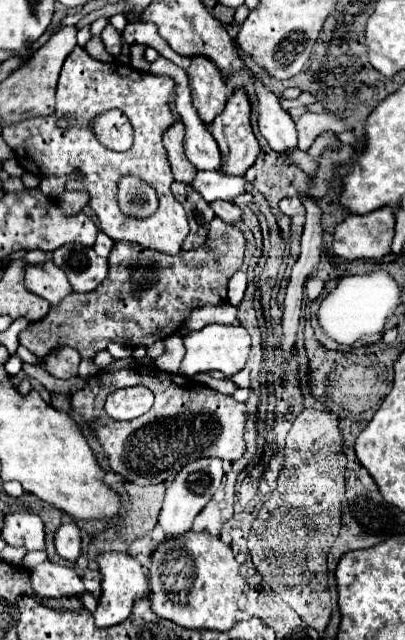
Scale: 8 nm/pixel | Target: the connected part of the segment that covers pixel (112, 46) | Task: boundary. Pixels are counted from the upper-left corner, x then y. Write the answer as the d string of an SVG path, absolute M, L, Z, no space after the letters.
M108 25L104 31L102 31L102 41L106 45L106 51L112 55L112 57L118 57L120 51L122 51L122 35L112 27Z

